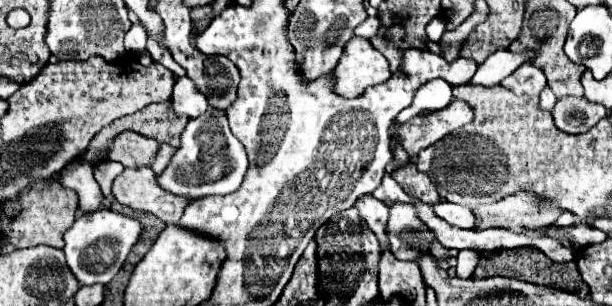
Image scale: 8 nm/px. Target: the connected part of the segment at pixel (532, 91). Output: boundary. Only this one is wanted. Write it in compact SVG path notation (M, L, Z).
M521 64L513 74L509 74L501 86L505 86L507 90L513 90L513 94L521 94L521 96L539 96L545 88L545 74L531 66L531 64Z

